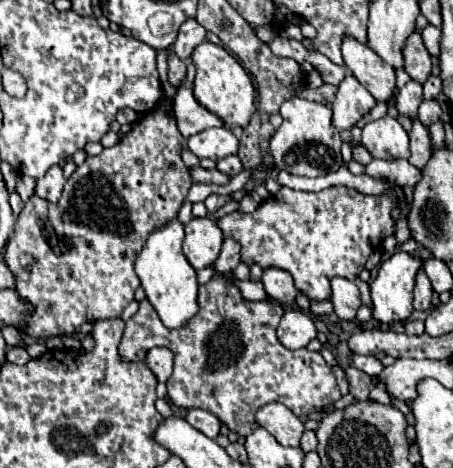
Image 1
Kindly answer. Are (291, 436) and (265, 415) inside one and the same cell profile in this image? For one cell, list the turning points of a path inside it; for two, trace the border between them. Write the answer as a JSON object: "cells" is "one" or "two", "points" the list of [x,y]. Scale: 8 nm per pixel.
{"cells":"one","points":[[281,420]]}

